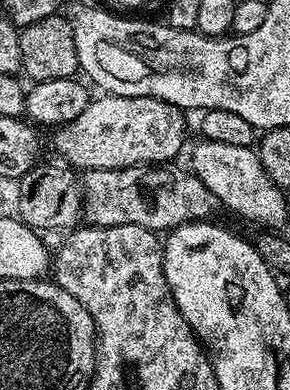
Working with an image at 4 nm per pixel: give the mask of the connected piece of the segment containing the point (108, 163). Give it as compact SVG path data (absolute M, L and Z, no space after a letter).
M105 93L104 98L93 97L86 112L70 124L59 127L52 138L52 146L65 158L63 161L77 171L121 170L127 166L147 166L149 164L168 164L184 146L185 111L169 102L163 102L150 96L117 96Z

